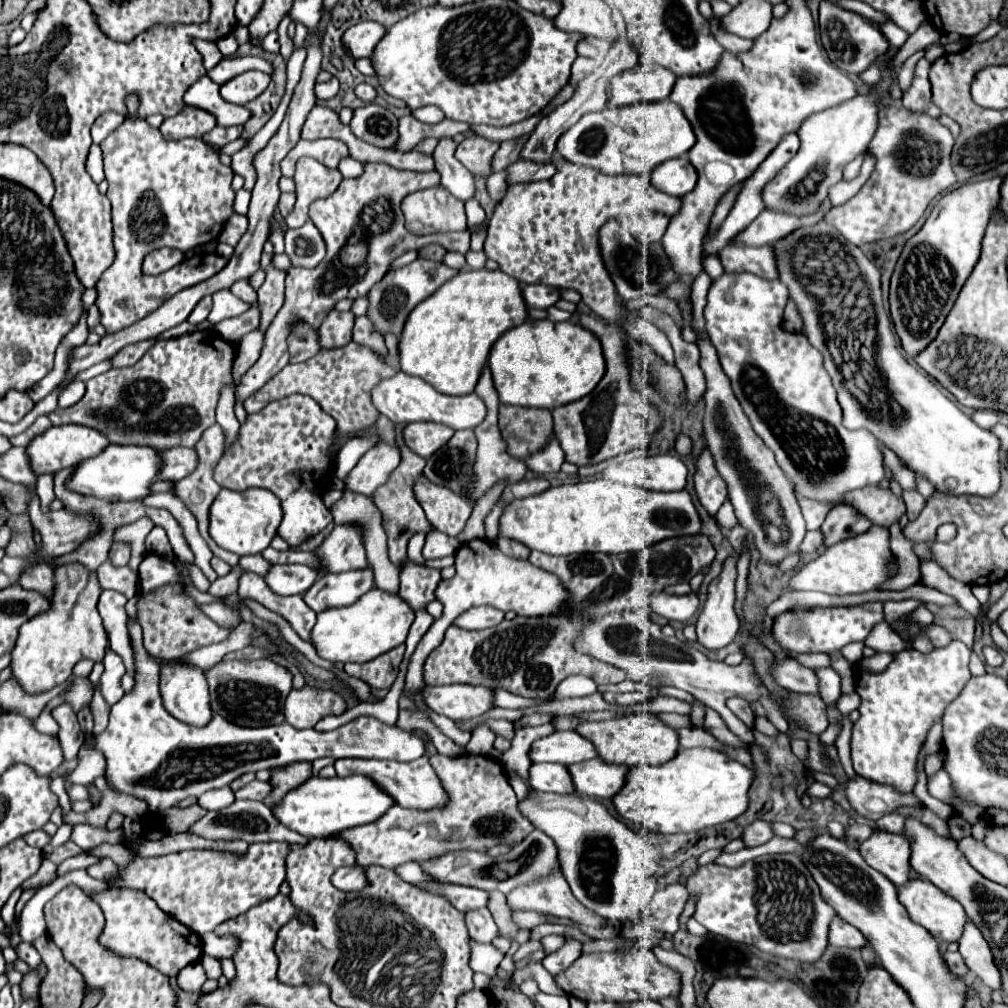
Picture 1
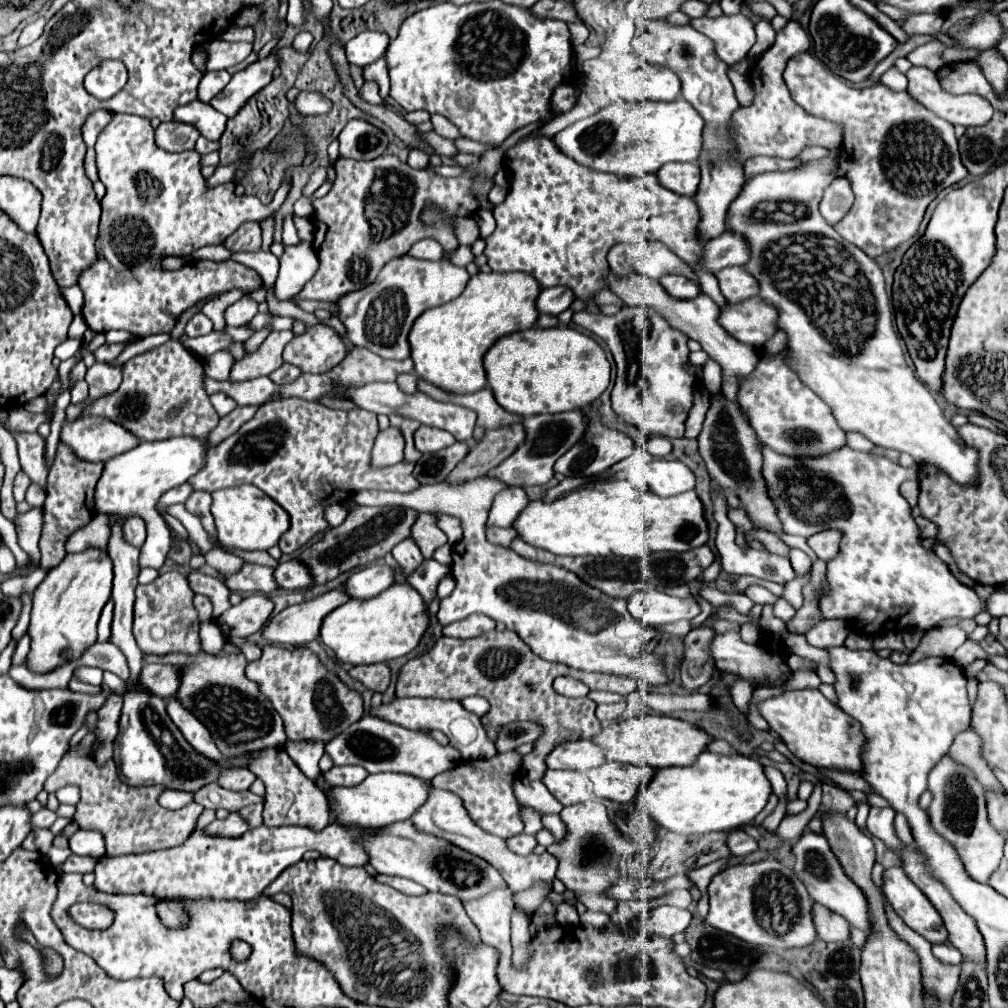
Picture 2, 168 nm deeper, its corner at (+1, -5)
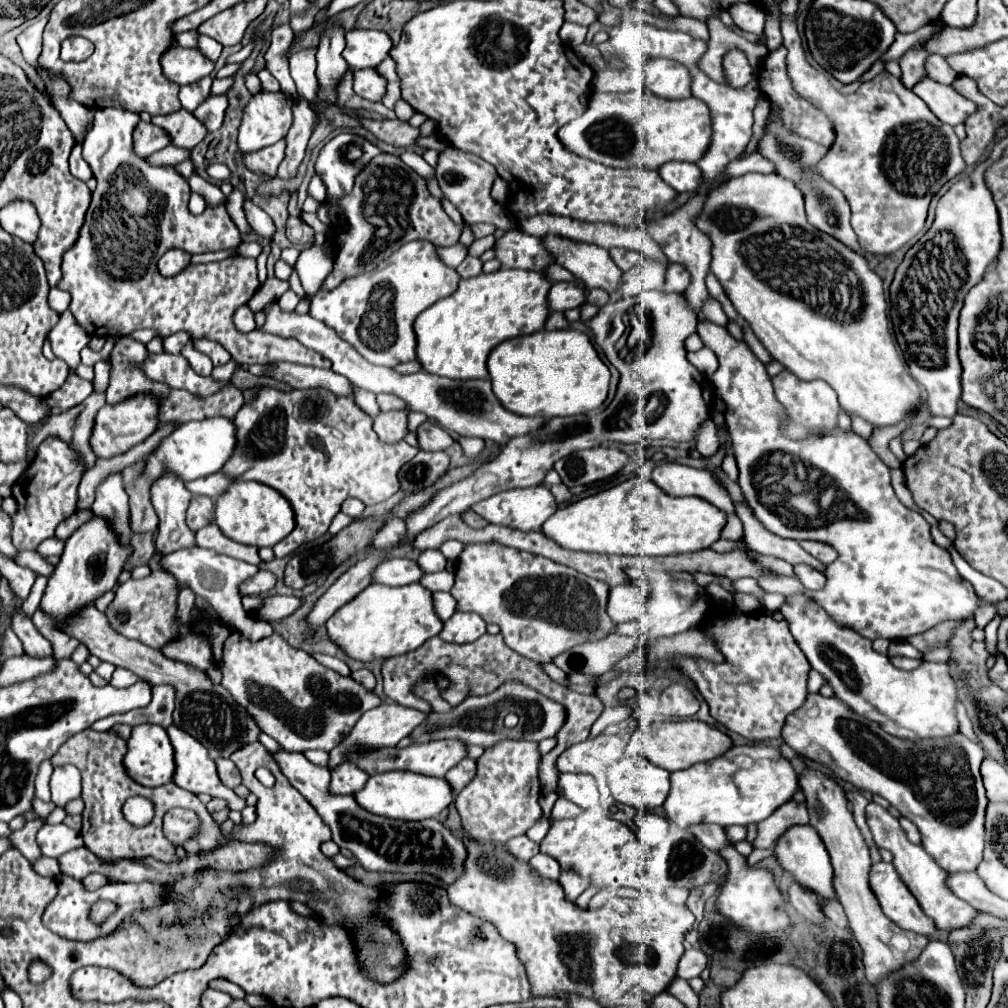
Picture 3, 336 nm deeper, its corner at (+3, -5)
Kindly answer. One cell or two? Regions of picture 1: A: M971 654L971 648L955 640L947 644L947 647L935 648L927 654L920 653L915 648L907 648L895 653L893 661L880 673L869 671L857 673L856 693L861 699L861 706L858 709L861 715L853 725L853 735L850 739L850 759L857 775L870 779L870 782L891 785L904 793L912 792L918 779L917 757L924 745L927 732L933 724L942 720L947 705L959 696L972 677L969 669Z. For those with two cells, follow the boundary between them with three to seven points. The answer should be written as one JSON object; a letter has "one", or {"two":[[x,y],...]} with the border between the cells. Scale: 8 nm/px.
{"A":"one"}

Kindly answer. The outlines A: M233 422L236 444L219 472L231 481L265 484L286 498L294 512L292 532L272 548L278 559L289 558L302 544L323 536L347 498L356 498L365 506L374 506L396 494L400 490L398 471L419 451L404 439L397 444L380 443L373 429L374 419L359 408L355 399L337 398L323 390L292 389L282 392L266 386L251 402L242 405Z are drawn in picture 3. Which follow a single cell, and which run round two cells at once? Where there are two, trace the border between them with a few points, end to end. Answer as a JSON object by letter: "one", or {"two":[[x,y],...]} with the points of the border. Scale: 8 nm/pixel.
{"A":"one"}

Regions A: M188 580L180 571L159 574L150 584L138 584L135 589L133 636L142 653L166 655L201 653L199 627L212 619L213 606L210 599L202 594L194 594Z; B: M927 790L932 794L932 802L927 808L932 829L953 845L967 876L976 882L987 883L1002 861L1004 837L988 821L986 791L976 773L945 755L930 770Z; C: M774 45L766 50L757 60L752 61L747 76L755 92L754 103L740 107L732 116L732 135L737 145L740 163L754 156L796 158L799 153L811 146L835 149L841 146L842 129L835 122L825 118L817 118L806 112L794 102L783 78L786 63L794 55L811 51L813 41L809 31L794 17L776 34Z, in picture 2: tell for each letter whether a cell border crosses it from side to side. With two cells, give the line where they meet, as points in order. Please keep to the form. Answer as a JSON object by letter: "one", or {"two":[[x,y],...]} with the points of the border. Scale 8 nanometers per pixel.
{"A":{"two":[[195,594],[192,598],[192,605],[197,611],[197,618],[201,622]]},"B":"one","C":"one"}

